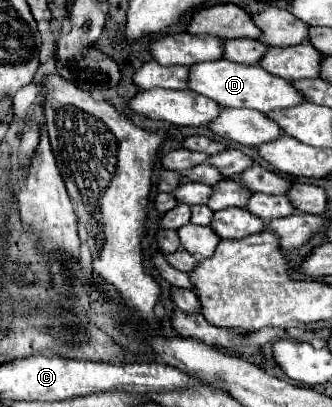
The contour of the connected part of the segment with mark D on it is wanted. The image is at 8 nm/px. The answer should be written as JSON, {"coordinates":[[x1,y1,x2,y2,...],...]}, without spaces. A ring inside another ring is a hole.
{"coordinates":[[215,59,215,61,191,65,187,89,213,99,221,107,247,107,247,109,255,109,261,113,293,107,295,103,305,101,303,97,299,97,299,91,295,91,295,87,291,87,291,81,275,79,275,75,263,71,259,65,239,65,239,63,231,63,227,59]]}

